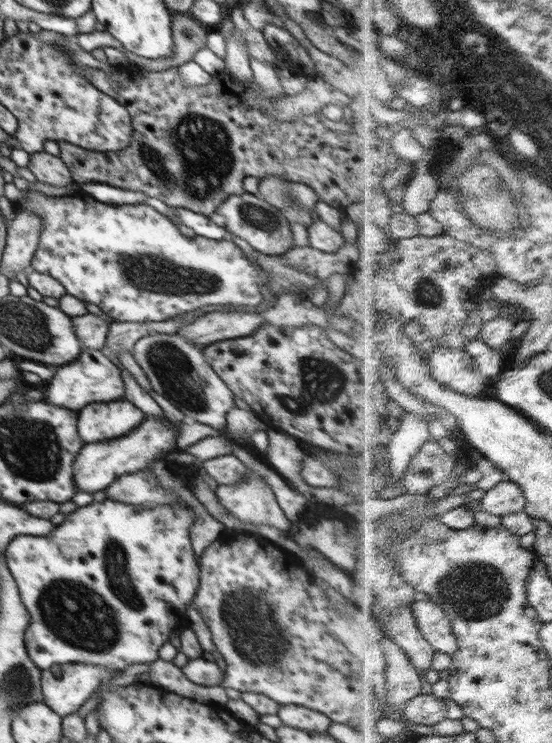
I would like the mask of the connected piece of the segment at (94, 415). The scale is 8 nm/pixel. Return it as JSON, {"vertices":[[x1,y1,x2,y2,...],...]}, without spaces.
{"vertices":[[125,399,92,403,77,414,82,444,127,436,145,420,142,410]]}

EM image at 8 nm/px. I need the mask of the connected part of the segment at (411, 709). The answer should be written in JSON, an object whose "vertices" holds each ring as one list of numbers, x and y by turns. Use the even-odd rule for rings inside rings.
{"vertices":[[433,693,421,694,408,702,405,715,414,724,432,725,449,716,449,706,446,701,438,700]]}

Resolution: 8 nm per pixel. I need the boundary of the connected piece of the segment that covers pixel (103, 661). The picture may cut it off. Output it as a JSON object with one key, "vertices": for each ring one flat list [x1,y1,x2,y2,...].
{"vertices":[[106,499,104,502,92,502,83,507,78,507,74,512,67,514,66,519,59,525,55,525,54,530,52,530,51,534,48,536,36,536,32,537,29,535,18,535,15,536,11,541,10,544,6,547,5,555,6,555,6,565,10,569,14,580,16,581,16,585,18,585,18,593,20,593,20,601,22,601,22,605,26,607,26,611,28,611,28,629,25,633,24,644,26,645,26,650,28,656,34,662,40,670,42,669,50,669,52,664,66,664,66,663,90,663,93,665,102,665,105,667,110,667,112,669,116,669,118,671,122,671,128,667,128,665,132,665,134,663,152,663,155,660,159,659,158,650,159,648,169,639,171,638,171,632,175,632,176,630,183,630,188,628,189,626,189,619,187,618,186,609,188,609,188,605,193,602,194,597,196,596,196,591,198,590,198,585,200,585,200,568,199,562,195,558,195,554,193,553,190,542,190,530,192,528,192,524,194,524,195,516,194,516,194,509,190,505,183,505,181,502,177,502,177,504,173,505,156,505,154,508,144,508,142,505,132,505,132,504,124,504,122,502,116,502,114,500]]}

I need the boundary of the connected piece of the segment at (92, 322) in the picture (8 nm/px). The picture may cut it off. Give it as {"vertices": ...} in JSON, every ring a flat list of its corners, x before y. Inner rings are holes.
{"vertices":[[84,314,84,316,72,316,74,333,82,341,83,349,102,349,107,342,109,323,96,314]]}

